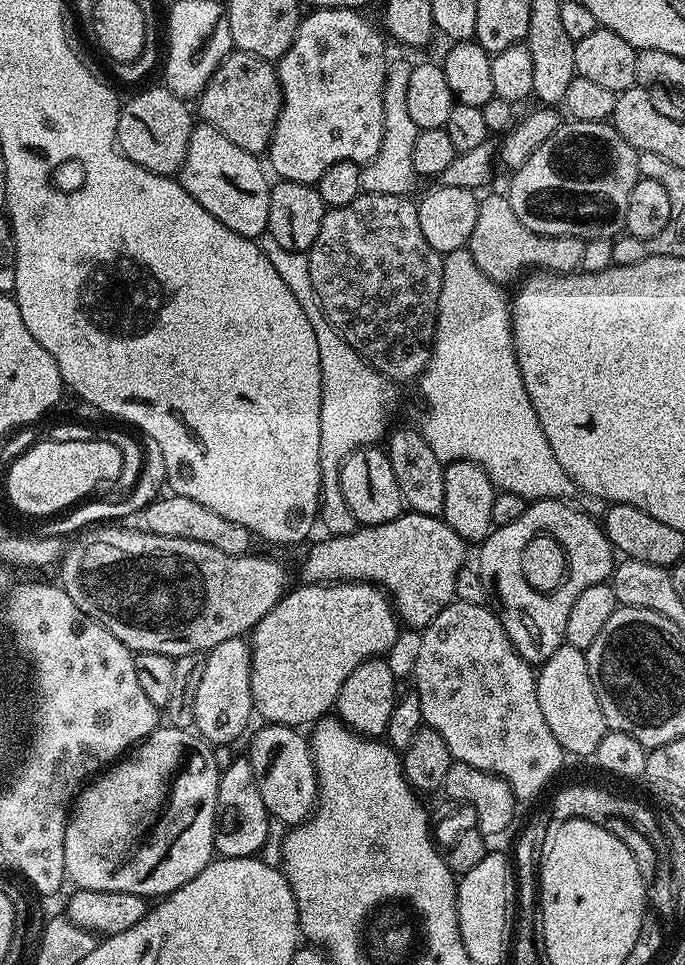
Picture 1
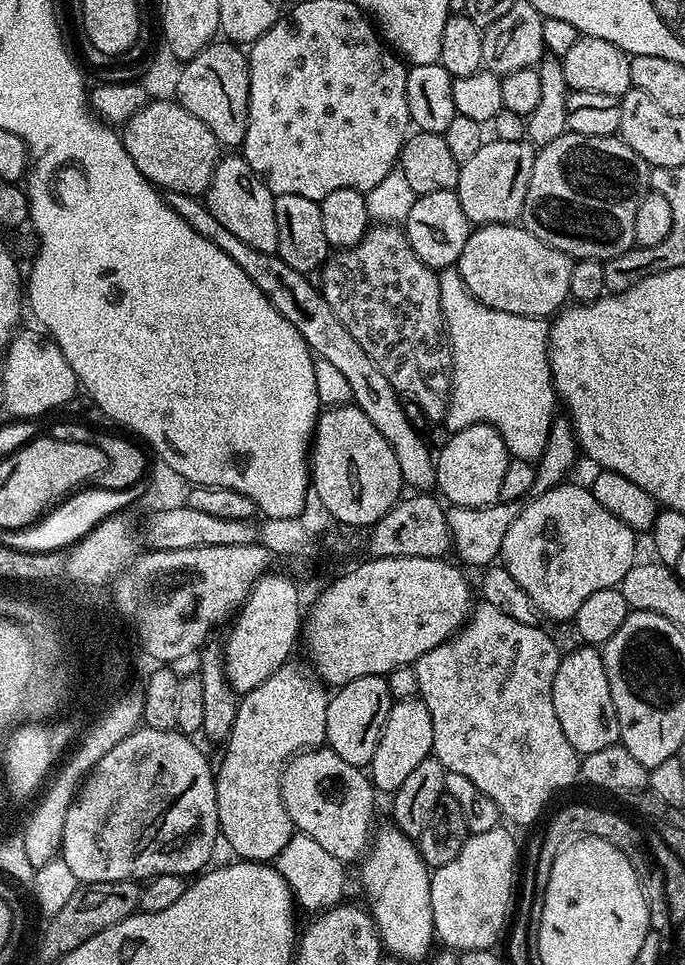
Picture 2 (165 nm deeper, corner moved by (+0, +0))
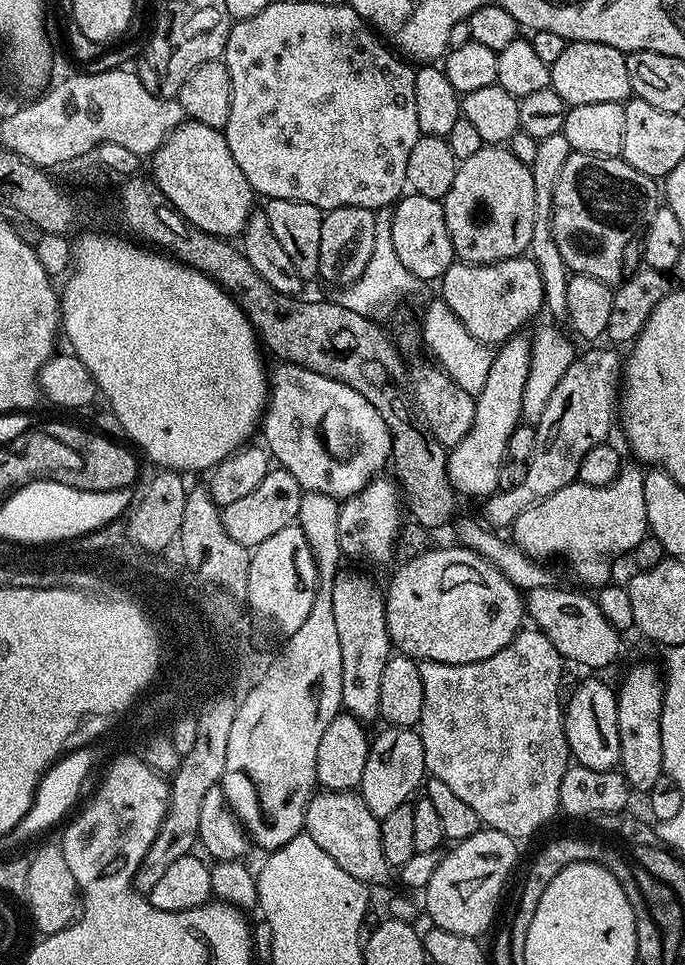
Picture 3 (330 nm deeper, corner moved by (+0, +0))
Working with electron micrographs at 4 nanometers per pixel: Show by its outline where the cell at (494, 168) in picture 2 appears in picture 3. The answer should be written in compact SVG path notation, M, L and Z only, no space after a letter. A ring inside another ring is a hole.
M485 146L478 154L459 161L454 186L450 186L442 203L457 261L493 264L529 251L535 222L534 178L531 167L518 162L508 147Z

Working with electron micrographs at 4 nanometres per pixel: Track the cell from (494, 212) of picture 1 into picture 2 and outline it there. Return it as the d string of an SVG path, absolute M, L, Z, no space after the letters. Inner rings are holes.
M513 222L473 227L454 267L459 270L466 290L478 302L506 314L548 318L569 303L573 263L571 256L542 242L542 238L534 238L530 230Z

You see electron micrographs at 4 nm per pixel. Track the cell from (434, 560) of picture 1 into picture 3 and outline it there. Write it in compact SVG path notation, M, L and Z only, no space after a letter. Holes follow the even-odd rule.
M600 346L589 347L592 348L589 352L581 351L576 360L570 362L570 370L566 370L566 374L562 374L562 378L558 381L558 386L554 386L554 394L550 394L550 402L546 402L546 410L542 410L542 418L535 421L534 454L528 463L526 478L522 478L522 482L514 486L514 490L493 492L483 503L485 506L482 520L489 529L511 529L513 522L523 512L530 510L530 506L550 498L550 494L562 490L567 484L577 483L586 454L590 454L590 450L594 450L609 439L612 424L614 428L618 420L618 393L622 387L622 356L621 353L616 353L619 351L615 347L596 347Z

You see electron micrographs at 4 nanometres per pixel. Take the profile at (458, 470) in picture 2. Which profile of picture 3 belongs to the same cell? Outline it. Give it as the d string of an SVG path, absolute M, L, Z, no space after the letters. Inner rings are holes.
M514 335L495 349L490 374L486 374L482 390L475 393L473 425L469 433L448 452L448 477L452 488L461 497L487 498L499 489L500 471L508 454L508 439L522 424L522 398L531 361L532 341L527 335Z

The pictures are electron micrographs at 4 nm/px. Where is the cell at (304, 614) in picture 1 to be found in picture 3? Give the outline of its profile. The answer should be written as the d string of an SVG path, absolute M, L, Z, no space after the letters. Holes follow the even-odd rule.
M432 548L408 560L386 585L391 647L414 661L473 664L494 658L526 624L526 600L486 558L469 548Z

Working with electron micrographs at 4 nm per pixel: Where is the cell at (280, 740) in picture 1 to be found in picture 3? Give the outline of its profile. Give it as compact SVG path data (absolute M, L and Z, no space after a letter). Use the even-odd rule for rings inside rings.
M320 790L308 802L304 815L304 832L350 874L350 878L358 878L362 883L375 886L390 873L390 865L386 862L386 854L382 854L382 834L380 820L370 812L359 791L329 792Z

